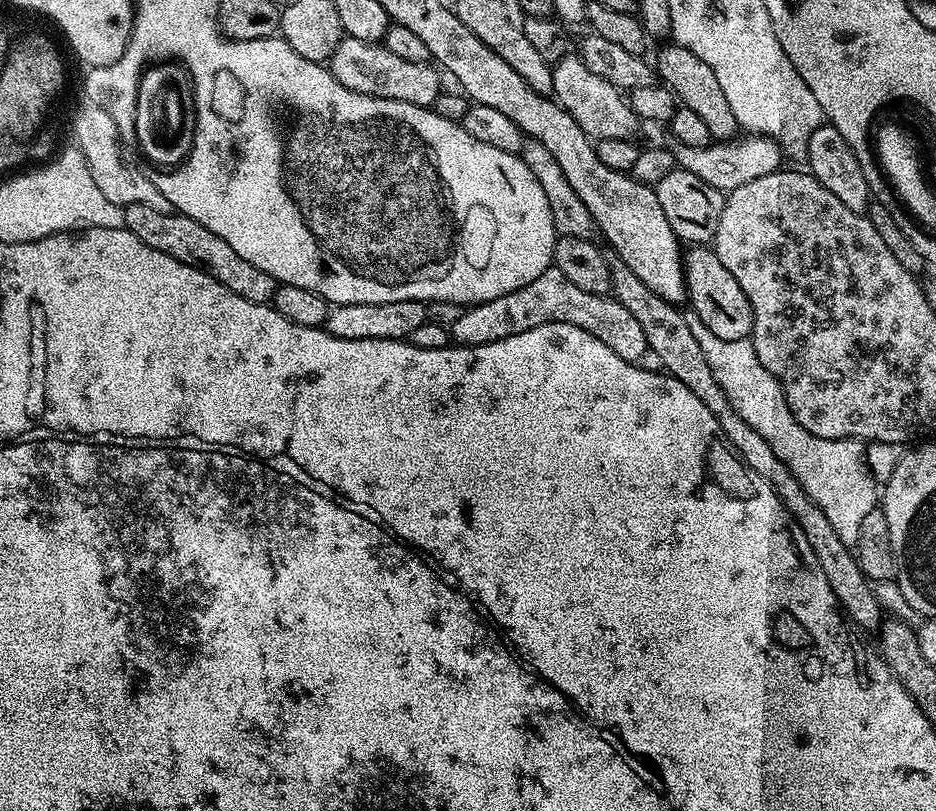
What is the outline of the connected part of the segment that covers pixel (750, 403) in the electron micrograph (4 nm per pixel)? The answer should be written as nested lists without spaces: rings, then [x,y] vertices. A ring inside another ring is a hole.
[[[691,308],[683,311],[686,326],[690,326],[698,346],[702,346],[702,354],[706,354],[706,362],[714,372],[718,386],[732,403],[732,409],[739,414],[742,422],[746,422],[769,446],[778,454],[778,458],[798,478],[802,490],[815,504],[820,507],[822,514],[834,526],[834,531],[842,542],[849,546],[855,545],[858,529],[862,518],[870,514],[878,506],[878,483],[872,476],[867,464],[865,441],[862,440],[831,440],[818,438],[818,434],[810,434],[794,418],[788,408],[784,391],[780,383],[758,362],[758,354],[754,354],[751,339],[727,340],[718,338],[711,330],[706,330],[702,318]]]

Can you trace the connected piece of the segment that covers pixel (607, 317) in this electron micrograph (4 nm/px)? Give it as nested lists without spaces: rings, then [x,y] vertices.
[[[550,267],[534,282],[522,286],[522,290],[514,290],[510,294],[502,294],[490,302],[473,304],[465,307],[461,317],[450,326],[450,336],[457,345],[486,346],[490,342],[498,342],[502,338],[510,338],[514,334],[522,334],[522,330],[530,330],[534,326],[542,326],[550,322],[566,322],[570,326],[578,326],[586,330],[586,334],[594,334],[594,338],[606,342],[618,358],[626,358],[626,362],[635,364],[649,355],[646,334],[634,314],[626,310],[611,295],[599,296],[586,294],[586,290],[578,290],[562,270]]]

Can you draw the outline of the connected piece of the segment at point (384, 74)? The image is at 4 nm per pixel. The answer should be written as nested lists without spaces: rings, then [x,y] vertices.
[[[345,36],[342,42],[338,42],[338,50],[334,50],[332,57],[326,61],[326,67],[338,82],[342,82],[342,86],[346,86],[346,90],[370,94],[374,98],[410,102],[414,106],[432,108],[442,91],[441,73],[431,63],[406,62],[403,58],[390,54],[383,43],[358,42],[358,38]]]

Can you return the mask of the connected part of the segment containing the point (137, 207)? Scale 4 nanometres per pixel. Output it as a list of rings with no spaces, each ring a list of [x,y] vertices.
[[[142,202],[125,204],[123,227],[130,230],[130,234],[134,234],[134,238],[146,242],[146,246],[150,246],[154,250],[162,250],[162,254],[170,254],[170,258],[178,258],[178,262],[186,262],[186,266],[194,266],[198,270],[210,274],[210,278],[222,282],[222,286],[226,286],[226,290],[234,290],[234,294],[246,298],[246,302],[267,304],[276,293],[278,281],[270,274],[266,274],[266,270],[258,270],[258,266],[246,262],[246,258],[240,257],[227,242],[222,242],[222,238],[218,238],[218,234],[210,234],[210,230],[206,230],[206,226],[202,226],[202,222],[194,222],[194,218],[183,216],[181,212],[173,210],[170,214],[162,214],[162,210],[153,210],[151,206],[142,206]]]

